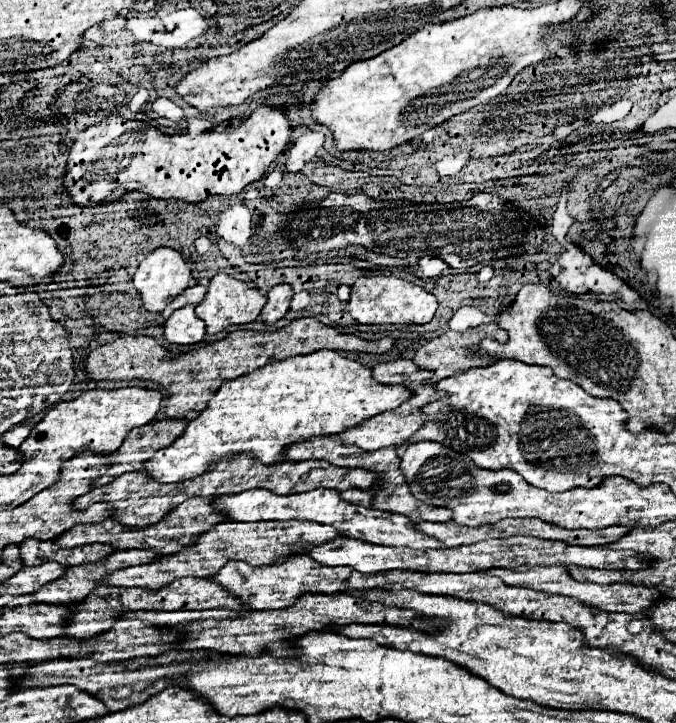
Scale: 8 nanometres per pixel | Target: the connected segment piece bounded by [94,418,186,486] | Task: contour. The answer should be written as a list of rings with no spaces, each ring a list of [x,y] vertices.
[[[164,418],[160,422],[150,422],[146,426],[134,428],[116,452],[104,454],[110,466],[104,476],[94,480],[94,486],[104,486],[124,472],[142,470],[142,462],[146,462],[150,454],[154,454],[156,450],[170,446],[184,432],[184,428],[186,428],[186,420],[182,418],[178,420]]]

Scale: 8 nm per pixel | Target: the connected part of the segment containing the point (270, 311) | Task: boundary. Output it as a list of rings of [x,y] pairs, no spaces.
[[[278,284],[268,292],[268,302],[262,308],[262,320],[266,324],[274,324],[276,320],[280,320],[288,308],[290,308],[290,300],[292,300],[292,290],[286,284]]]

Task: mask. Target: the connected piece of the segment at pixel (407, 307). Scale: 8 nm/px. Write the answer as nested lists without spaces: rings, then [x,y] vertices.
[[[360,276],[350,292],[350,314],[360,324],[426,324],[432,320],[436,308],[434,294],[396,276]]]

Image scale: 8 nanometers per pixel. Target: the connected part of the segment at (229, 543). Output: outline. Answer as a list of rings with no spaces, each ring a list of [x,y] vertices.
[[[224,520],[214,524],[208,532],[200,534],[192,546],[186,546],[184,550],[176,554],[166,554],[156,558],[154,562],[142,564],[142,566],[130,566],[128,570],[114,570],[114,574],[106,574],[100,584],[104,586],[122,586],[122,588],[162,588],[170,584],[176,578],[194,576],[194,578],[210,578],[214,576],[228,560],[244,560],[252,566],[272,564],[276,560],[282,560],[292,552],[294,544],[322,544],[332,538],[340,536],[332,526],[324,526],[318,522],[300,522],[300,520],[288,520],[288,522],[232,522]]]

